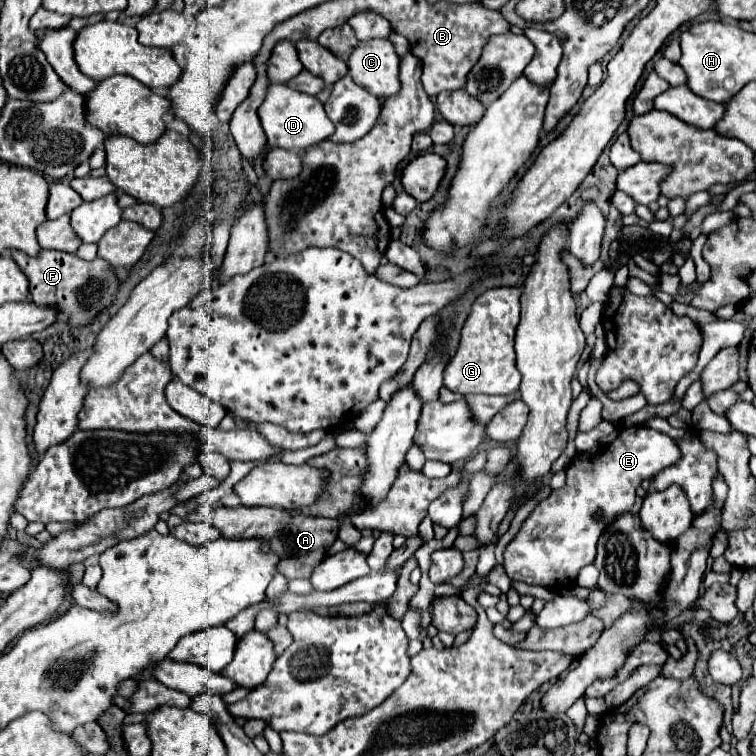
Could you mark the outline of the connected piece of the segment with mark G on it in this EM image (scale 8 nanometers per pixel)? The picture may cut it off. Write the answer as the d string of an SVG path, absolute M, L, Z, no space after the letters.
M519 287L487 289L479 295L471 307L471 313L461 329L461 341L457 353L449 361L443 383L449 391L459 395L509 395L517 393L521 385L521 373L515 367L515 327L519 323Z

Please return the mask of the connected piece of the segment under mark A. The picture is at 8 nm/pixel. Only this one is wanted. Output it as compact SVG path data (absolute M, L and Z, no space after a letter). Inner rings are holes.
M219 507L211 509L209 521L223 533L223 537L229 539L263 539L269 541L269 549L281 557L277 565L279 573L283 573L287 579L307 579L315 565L319 565L327 549L333 545L339 533L339 521L327 519L327 517L311 517L303 513L289 513L285 509L273 509L273 507Z

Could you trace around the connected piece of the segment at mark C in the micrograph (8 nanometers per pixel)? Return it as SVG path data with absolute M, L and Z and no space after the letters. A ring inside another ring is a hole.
M389 39L359 41L347 59L347 67L357 85L381 99L399 91L399 57Z

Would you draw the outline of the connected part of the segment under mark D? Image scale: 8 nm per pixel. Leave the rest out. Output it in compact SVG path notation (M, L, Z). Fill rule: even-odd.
M271 85L271 89L267 91L265 101L257 109L257 115L259 115L261 127L267 135L267 145L269 147L305 151L307 147L329 139L335 131L335 125L327 117L325 109L323 109L323 103L317 97L293 91L287 85Z

